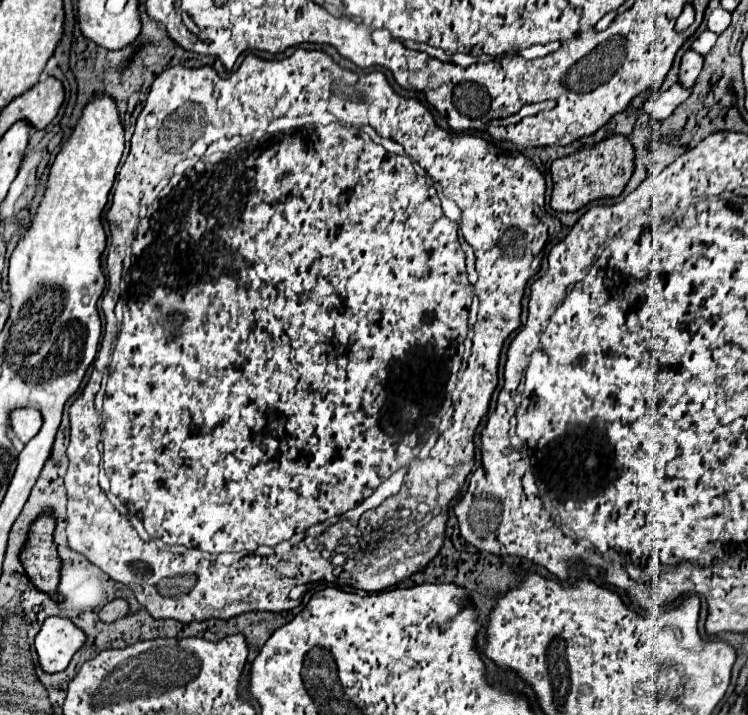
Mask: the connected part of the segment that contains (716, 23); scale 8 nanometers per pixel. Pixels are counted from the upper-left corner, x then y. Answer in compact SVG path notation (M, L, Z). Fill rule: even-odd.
M716 8L708 16L708 30L716 32L716 34L722 34L728 28L730 22L732 22L732 12L722 10L722 8Z

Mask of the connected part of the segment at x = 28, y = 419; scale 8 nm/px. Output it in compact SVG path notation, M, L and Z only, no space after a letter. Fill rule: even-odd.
M20 408L12 412L12 430L26 444L30 442L42 426L42 414L36 408Z

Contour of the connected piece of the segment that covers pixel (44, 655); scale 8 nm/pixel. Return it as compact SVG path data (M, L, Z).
M52 616L44 620L36 636L36 652L40 666L54 674L66 670L72 656L86 644L86 634L70 620Z

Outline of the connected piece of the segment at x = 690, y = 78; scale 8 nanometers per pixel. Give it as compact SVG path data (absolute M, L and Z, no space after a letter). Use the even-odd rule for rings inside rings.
M688 50L682 58L682 64L680 64L680 82L688 88L694 86L696 78L702 72L702 66L704 66L704 56L698 54L696 50Z

